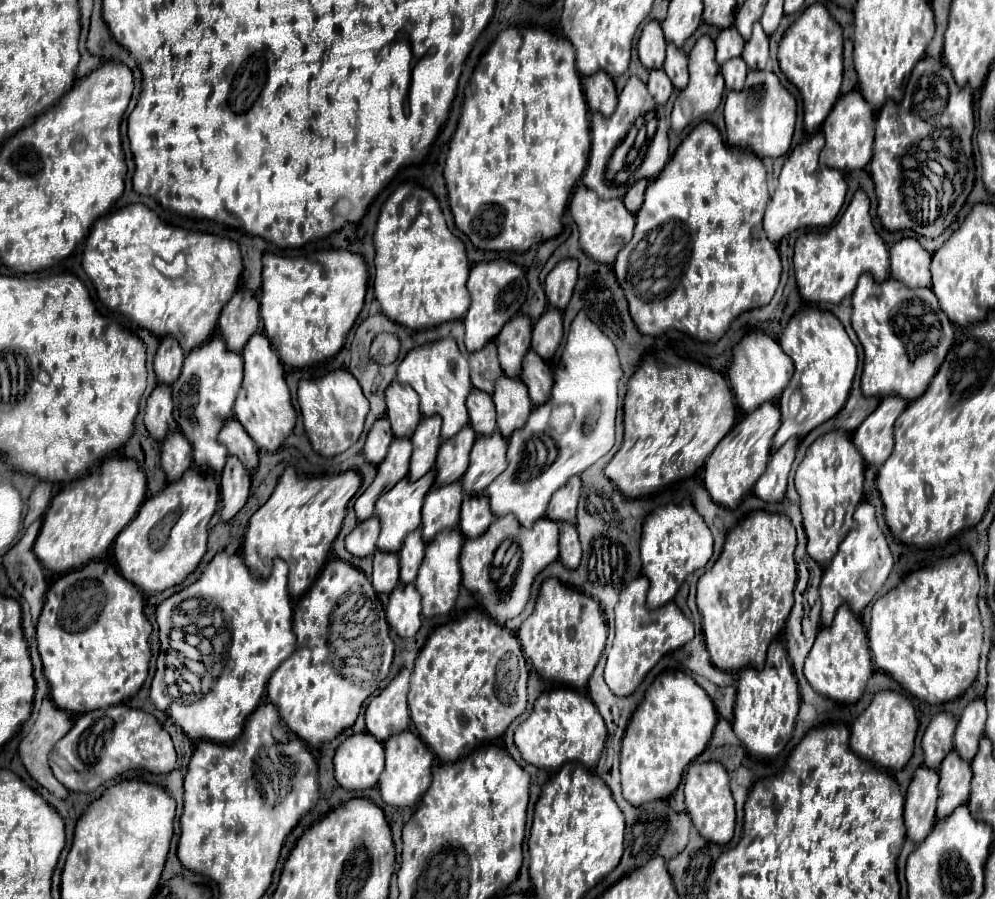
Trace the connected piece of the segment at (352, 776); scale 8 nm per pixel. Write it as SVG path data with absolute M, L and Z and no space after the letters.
M368 732L348 736L334 754L334 776L346 790L376 786L384 770L384 746Z

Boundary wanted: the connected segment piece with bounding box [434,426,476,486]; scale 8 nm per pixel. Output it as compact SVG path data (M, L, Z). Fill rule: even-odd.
M462 428L456 436L442 442L436 458L436 486L454 482L464 476L464 470L468 470L468 454L472 452L472 442L476 440L476 434L472 430Z

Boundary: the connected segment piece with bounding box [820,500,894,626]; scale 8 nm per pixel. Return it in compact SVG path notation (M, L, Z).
M862 500L862 504L856 508L854 520L858 526L848 532L844 542L838 546L836 556L830 564L824 568L824 578L820 584L820 600L822 600L822 624L830 626L834 612L840 604L848 604L856 614L860 614L866 604L878 594L878 590L884 586L892 566L894 558L886 544L886 538L876 522L876 510L870 502Z

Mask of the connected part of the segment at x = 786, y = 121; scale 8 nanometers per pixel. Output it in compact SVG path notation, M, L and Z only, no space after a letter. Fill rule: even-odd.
M748 70L742 90L728 90L724 120L730 144L750 146L760 158L784 156L790 148L798 104L772 70Z

